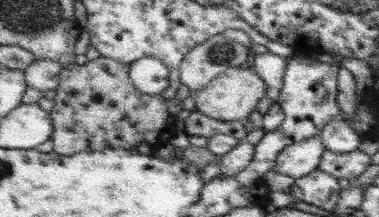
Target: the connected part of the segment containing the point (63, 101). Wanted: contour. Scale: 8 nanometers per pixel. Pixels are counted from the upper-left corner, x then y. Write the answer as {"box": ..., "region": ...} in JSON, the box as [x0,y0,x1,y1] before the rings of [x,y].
{"box":[51,56,178,155],"region":[[[101,56],[97,60],[89,61],[85,65],[73,65],[68,66],[66,69],[62,71],[61,79],[60,79],[60,87],[57,89],[57,97],[56,97],[56,107],[52,111],[52,116],[55,118],[55,134],[54,137],[51,138],[52,142],[55,144],[54,151],[56,153],[60,153],[60,155],[76,155],[76,153],[88,152],[90,153],[94,151],[102,151],[102,149],[114,148],[114,149],[136,149],[141,144],[149,144],[154,147],[164,147],[167,144],[170,144],[170,139],[176,137],[178,135],[177,128],[177,116],[172,115],[170,111],[168,111],[169,102],[164,99],[164,95],[148,95],[148,93],[142,93],[136,85],[134,85],[134,81],[130,78],[130,64],[124,64],[123,62],[116,61],[115,58],[103,57]]]}

